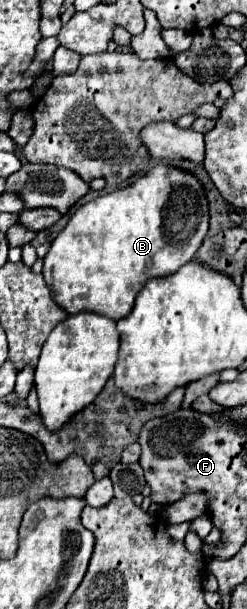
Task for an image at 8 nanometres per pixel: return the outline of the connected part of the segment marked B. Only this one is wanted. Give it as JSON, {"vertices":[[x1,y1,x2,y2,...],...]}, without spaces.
{"vertices":[[161,164,139,178,133,186,99,196,81,206,63,232,59,232,59,236,53,240,51,250,45,256,43,276,51,288,53,300,67,314,87,310,117,322,129,316,135,296,141,292,143,284,147,284,151,278,163,278,177,272,193,258,207,234,207,228,209,206,201,182,193,174]]}

